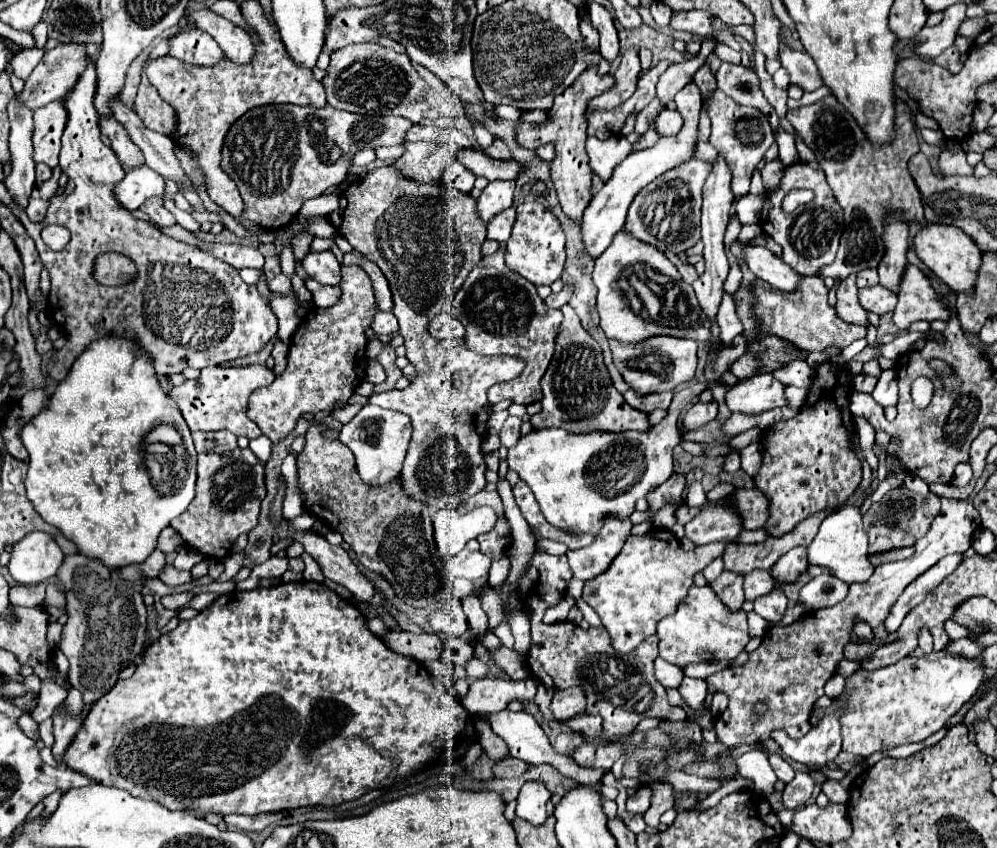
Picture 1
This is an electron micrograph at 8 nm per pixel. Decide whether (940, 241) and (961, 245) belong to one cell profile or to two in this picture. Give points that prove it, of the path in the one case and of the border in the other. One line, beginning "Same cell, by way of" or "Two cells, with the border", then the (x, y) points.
Same cell, by way of (951, 243)

